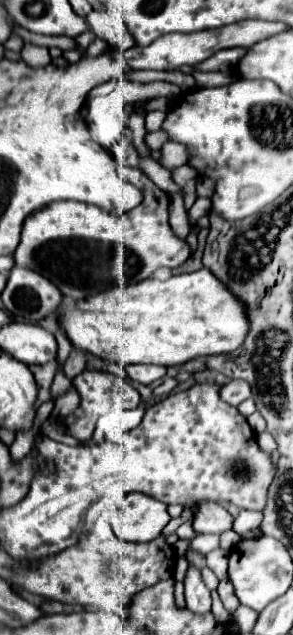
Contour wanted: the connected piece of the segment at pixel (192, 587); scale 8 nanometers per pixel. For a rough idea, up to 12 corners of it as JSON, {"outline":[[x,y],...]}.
{"outline":[[188,568],[184,588],[188,610],[210,612],[210,590],[200,570]]}

